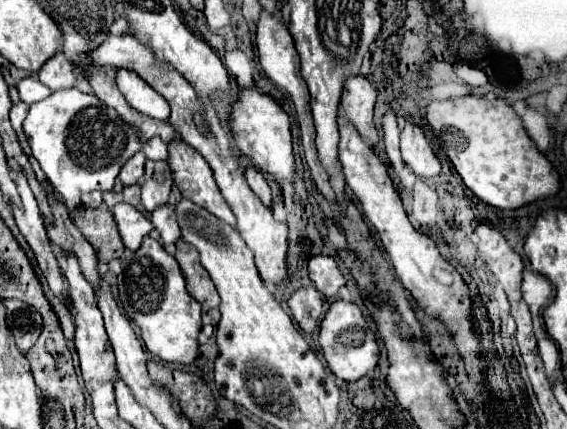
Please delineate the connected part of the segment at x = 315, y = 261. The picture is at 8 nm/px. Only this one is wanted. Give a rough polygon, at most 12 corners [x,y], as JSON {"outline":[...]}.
{"outline":[[311,257],[309,277],[333,297],[345,277],[333,257]]}

